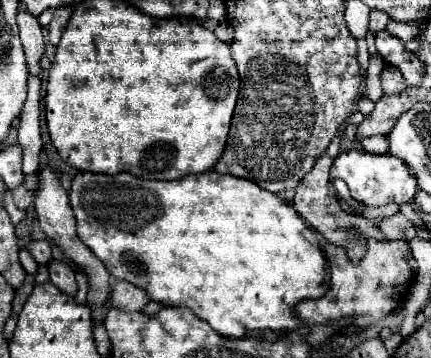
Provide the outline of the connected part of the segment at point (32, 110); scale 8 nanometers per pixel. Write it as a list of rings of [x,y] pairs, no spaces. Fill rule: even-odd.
[[[28,77],[27,97],[19,115],[19,145],[23,147],[23,175],[29,177],[39,167],[43,141],[40,126],[40,88],[37,77]]]

